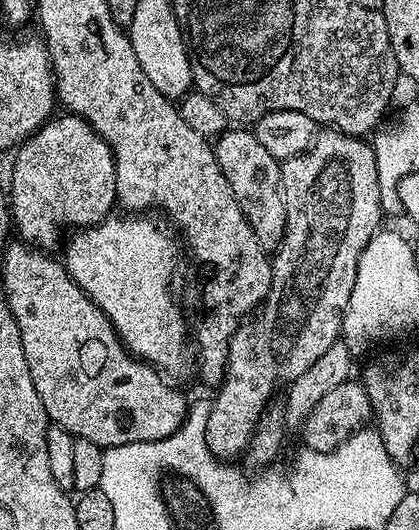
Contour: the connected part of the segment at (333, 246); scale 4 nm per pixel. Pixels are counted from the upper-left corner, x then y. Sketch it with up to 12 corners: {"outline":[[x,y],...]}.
{"outline":[[331,127],[280,166],[272,286],[208,409],[217,459],[342,337],[378,153]]}

